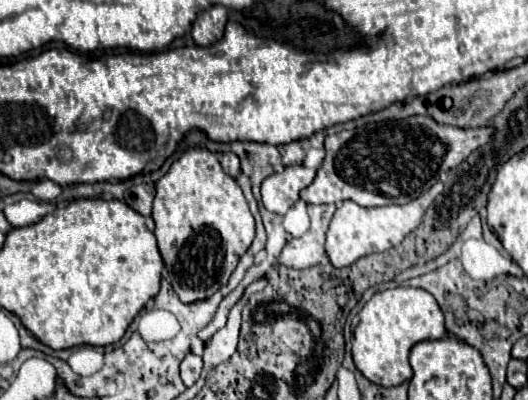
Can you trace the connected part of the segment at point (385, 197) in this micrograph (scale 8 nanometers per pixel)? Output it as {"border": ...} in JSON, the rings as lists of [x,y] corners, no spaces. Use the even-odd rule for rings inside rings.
{"border":[[[413,115],[413,117],[407,117],[407,121],[403,121],[403,119],[391,119],[391,121],[367,123],[367,125],[363,125],[363,129],[357,129],[357,127],[355,127],[355,129],[351,129],[351,131],[339,131],[339,133],[329,135],[329,137],[325,139],[325,159],[323,159],[323,165],[319,167],[315,181],[313,181],[309,187],[305,187],[305,189],[301,191],[301,199],[303,199],[305,203],[339,203],[339,201],[351,199],[351,201],[359,203],[361,207],[405,205],[405,203],[417,199],[421,193],[429,191],[429,189],[433,187],[433,183],[439,181],[439,173],[457,167],[457,165],[459,165],[463,159],[467,159],[467,157],[469,157],[477,147],[489,143],[489,141],[491,141],[491,133],[493,133],[493,129],[489,129],[489,127],[479,127],[479,129],[461,129],[461,127],[453,127],[453,125],[441,125],[441,123],[437,123],[435,119],[429,119],[429,115]]]}

